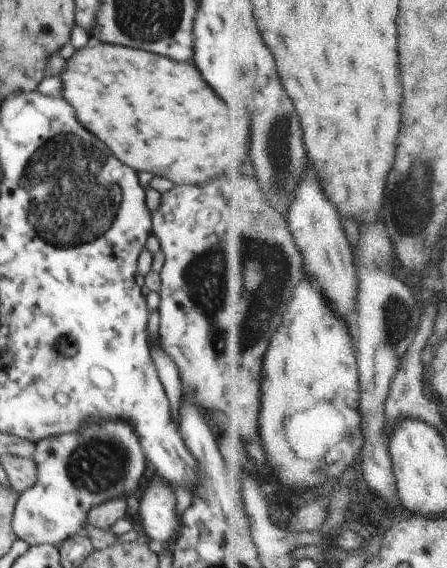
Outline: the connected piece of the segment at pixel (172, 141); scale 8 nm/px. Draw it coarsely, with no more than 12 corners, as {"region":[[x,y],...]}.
{"region":[[90,40],[62,98],[134,170],[200,186],[252,118],[184,62]]}

